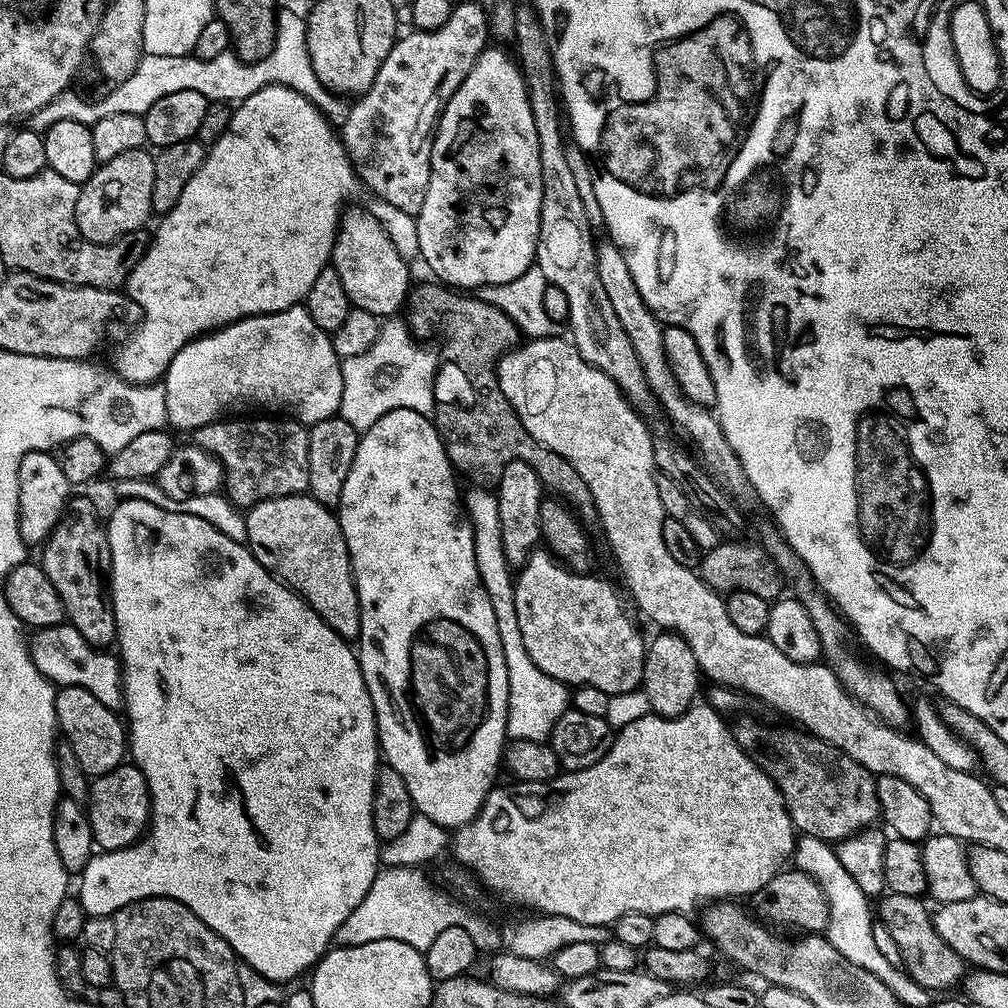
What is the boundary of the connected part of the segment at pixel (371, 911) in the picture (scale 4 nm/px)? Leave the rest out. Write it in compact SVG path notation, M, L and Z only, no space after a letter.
M381 867L377 871L366 898L362 898L362 902L358 902L358 906L350 914L350 918L346 918L346 922L342 922L342 926L338 926L335 943L340 946L358 946L375 940L397 940L414 946L420 952L425 952L430 946L430 942L434 942L434 938L438 938L438 934L442 934L442 930L450 930L450 926L458 926L462 930L466 930L466 934L470 934L477 953L495 953L502 944L499 930L486 917L471 912L466 905L459 904L450 893L443 892L438 885L432 884L431 878L424 872L427 871L420 868Z

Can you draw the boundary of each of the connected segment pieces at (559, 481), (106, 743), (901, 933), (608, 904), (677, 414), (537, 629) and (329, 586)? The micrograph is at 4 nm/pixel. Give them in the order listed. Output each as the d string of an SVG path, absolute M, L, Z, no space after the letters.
M431 283L424 284L421 288L413 287L411 289L410 299L406 304L406 313L408 312L406 322L411 328L413 336L417 338L425 338L424 336L432 336L435 332L440 332L441 338L444 339L444 345L438 348L434 423L453 469L463 479L465 476L469 485L495 486L502 478L502 470L506 470L506 466L510 466L510 462L515 460L526 462L530 466L534 466L538 478L544 483L545 489L549 493L563 498L581 517L595 517L596 504L592 501L590 490L586 486L586 482L582 482L578 470L574 470L574 466L570 462L566 462L566 458L554 454L554 450L542 446L531 436L526 430L526 426L522 426L514 406L510 406L506 394L502 394L498 384L496 365L504 353L511 352L521 343L522 333L519 326L498 306L494 306L482 298L474 300L470 297L473 295L459 294L439 283Z
M64 686L56 693L59 735L64 742L70 744L79 765L89 778L110 774L110 770L125 763L126 724L121 717L119 720L116 716L119 715L113 709L102 706L102 702L98 702L90 690L82 690L82 686Z
M888 892L879 897L878 920L890 930L894 942L898 942L900 959L910 979L936 994L939 988L952 988L955 984L957 987L963 981L966 961L953 948L946 946L946 942L942 942L938 930L932 925L932 912L924 902L918 896Z
M707 702L697 703L695 706L689 708L682 716L658 716L649 714L638 718L638 722L630 722L625 728L619 729L619 731L616 732L616 741L610 746L606 758L602 758L602 762L594 762L594 766L590 766L586 770L578 770L577 772L561 771L560 775L546 782L526 782L525 784L508 782L505 788L500 788L501 786L493 787L492 793L486 798L486 802L478 815L476 815L469 824L464 824L461 828L455 829L454 852L456 848L457 862L465 864L465 866L492 891L497 892L500 896L505 896L508 900L513 900L516 904L521 904L524 908L533 908L533 910L531 910L533 913L546 916L565 916L566 918L573 919L575 922L589 924L590 926L611 926L616 923L618 918L622 918L622 914L626 914L627 912L641 912L642 914L655 918L664 912L682 912L688 914L693 911L691 908L698 907L697 909L699 909L709 902L724 902L729 898L740 898L736 896L755 897L756 892L762 890L762 886L766 886L766 882L770 882L770 878L774 878L776 873L787 865L784 864L787 860L789 863L790 857L793 855L796 847L798 836L792 827L792 819L786 810L784 799L778 790L778 786L746 755L746 753L744 753L742 746L738 746L733 729L730 727L730 724L727 724L724 720L727 719Z
M604 238L604 241L601 239L596 246L596 261L598 262L598 278L602 281L602 287L606 289L606 298L610 298L610 306L614 306L614 314L618 314L618 322L622 322L622 330L626 330L626 336L634 345L634 352L638 354L638 360L642 362L653 397L668 411L667 419L677 429L680 427L692 439L691 447L698 453L703 467L729 493L744 491L747 493L750 488L748 478L738 462L738 454L734 454L730 442L724 437L724 431L715 411L690 403L682 394L670 370L670 362L666 358L665 325L660 323L660 319L653 314L650 306L642 302L642 294L638 294L638 286L630 275L630 266L626 266L626 258L622 258L622 250L618 245L613 244L611 239Z
M551 551L532 552L524 567L514 576L514 610L518 610L522 642L530 658L534 658L538 670L550 674L550 678L560 680L563 684L597 688L610 697L614 694L626 694L643 685L646 636L640 633L639 626L632 621L632 616L628 613L629 605L621 589L616 589L610 581L596 575L573 572Z
M301 494L275 496L258 502L254 507L247 509L244 521L247 546L260 565L266 571L275 573L293 592L297 592L343 640L359 641L360 603L339 515L333 509L322 506L322 502L318 502L314 497Z

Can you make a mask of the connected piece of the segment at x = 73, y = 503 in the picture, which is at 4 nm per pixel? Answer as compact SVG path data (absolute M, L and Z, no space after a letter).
M73 495L68 503L64 505L64 516L54 526L54 530L48 535L47 540L42 545L44 553L38 557L38 563L44 569L46 578L50 578L50 582L54 582L54 590L58 590L58 598L62 598L62 606L64 607L64 615L67 623L74 626L74 630L78 630L78 634L82 634L82 638L86 638L86 642L90 642L90 646L95 648L111 649L116 643L116 619L114 618L114 610L112 609L112 597L110 595L110 573L112 571L112 555L110 554L110 546L108 545L108 533L105 525L96 517L96 504L88 496Z

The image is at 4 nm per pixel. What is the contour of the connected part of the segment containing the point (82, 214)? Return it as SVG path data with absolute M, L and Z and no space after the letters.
M147 147L138 150L126 150L126 154L118 154L118 158L110 158L110 162L99 165L86 183L80 185L78 202L76 203L76 225L82 235L92 244L112 244L120 237L131 232L141 231L145 227L148 216L153 215L150 194L154 190L154 156Z

